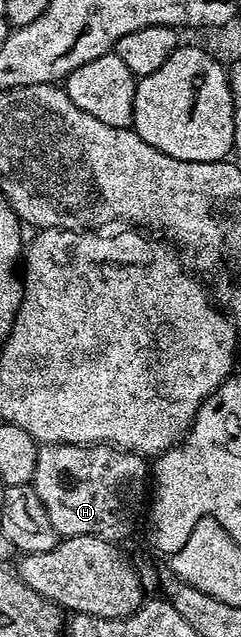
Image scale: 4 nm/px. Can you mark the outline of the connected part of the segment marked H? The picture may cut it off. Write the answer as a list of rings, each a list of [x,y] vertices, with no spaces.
[[[39,444],[32,484],[59,538],[92,535],[122,543],[125,537],[133,535],[138,512],[144,509],[148,461],[141,453],[128,453],[113,445]]]

